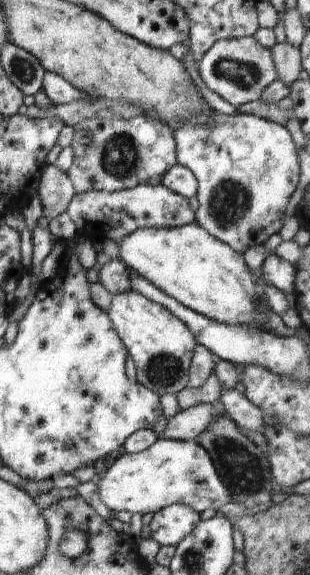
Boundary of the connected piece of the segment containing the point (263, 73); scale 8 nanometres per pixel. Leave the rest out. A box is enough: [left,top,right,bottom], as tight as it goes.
[198,36,278,107]

